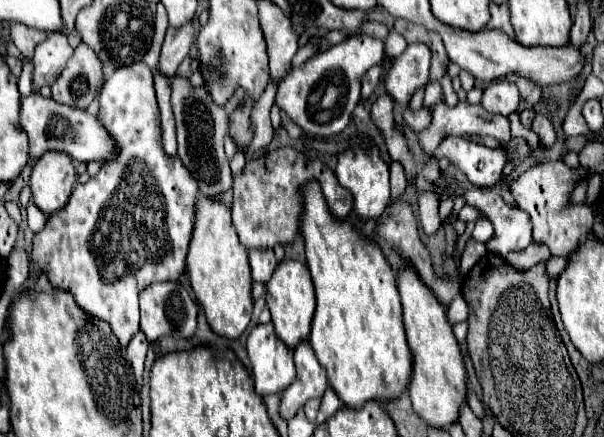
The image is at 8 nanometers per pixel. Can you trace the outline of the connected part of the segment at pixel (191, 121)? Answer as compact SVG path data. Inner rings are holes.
M171 76L171 106L177 122L177 156L199 184L199 192L205 196L219 196L233 186L229 160L223 150L223 142L229 136L231 114L243 104L245 96L237 88L235 94L225 102L217 104L205 86L195 88L187 76Z

